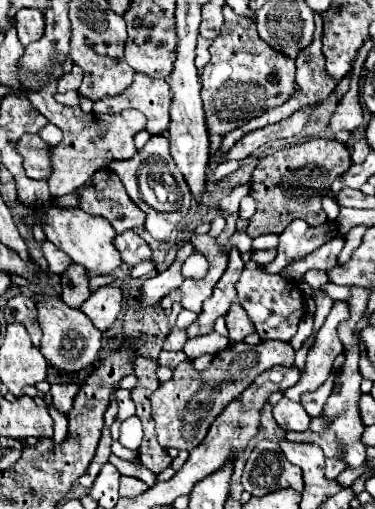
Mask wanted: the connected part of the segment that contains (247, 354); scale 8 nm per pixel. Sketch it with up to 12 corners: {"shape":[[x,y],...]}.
{"shape":[[288,342],[230,344],[196,372],[190,360],[150,396],[158,444],[194,450],[214,418]]}

